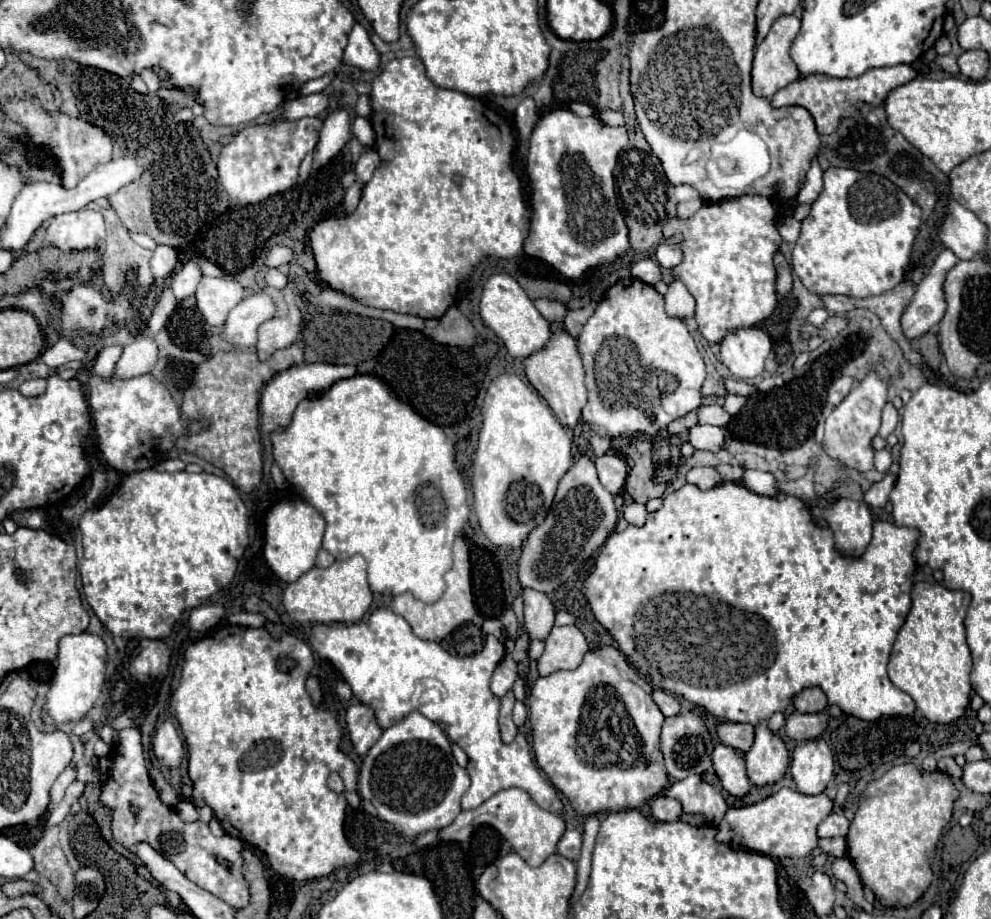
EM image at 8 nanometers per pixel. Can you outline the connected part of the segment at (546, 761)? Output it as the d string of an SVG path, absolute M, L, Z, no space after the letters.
M600 645L584 655L578 669L538 677L528 699L536 763L550 777L554 787L568 797L578 815L588 817L608 811L636 809L668 787L668 775L660 751L660 727L664 715L652 701L650 683L616 647Z

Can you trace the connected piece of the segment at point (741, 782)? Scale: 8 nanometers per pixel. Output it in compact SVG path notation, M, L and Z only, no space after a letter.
M718 743L712 753L712 763L714 763L716 775L722 787L730 795L742 797L750 791L750 779L746 775L746 765L744 765L742 755L736 749Z

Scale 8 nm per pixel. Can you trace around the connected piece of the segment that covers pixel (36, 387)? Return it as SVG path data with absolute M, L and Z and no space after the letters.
M30 379L30 381L24 381L18 389L22 395L26 397L36 397L36 395L42 395L46 391L46 379Z

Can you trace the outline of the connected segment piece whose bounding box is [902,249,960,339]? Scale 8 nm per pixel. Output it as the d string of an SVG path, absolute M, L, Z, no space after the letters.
M944 249L930 267L928 275L918 285L914 299L902 315L902 331L908 339L920 337L942 321L946 311L944 277L958 261L960 259L950 249Z

